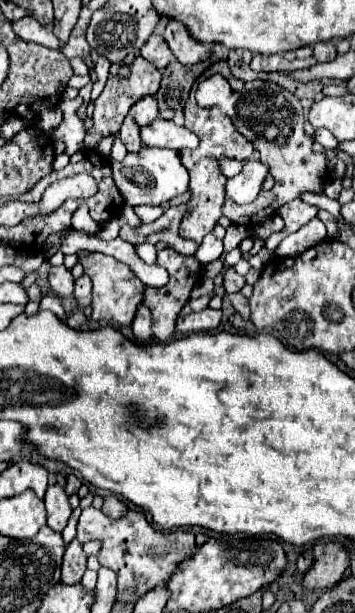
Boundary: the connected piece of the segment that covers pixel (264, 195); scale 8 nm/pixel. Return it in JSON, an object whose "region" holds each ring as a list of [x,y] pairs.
{"region":[[[212,75],[198,85],[196,101],[200,107],[216,105],[226,111],[236,129],[260,151],[260,161],[270,169],[272,177],[276,179],[274,187],[270,191],[262,191],[260,197],[256,197],[256,201],[250,205],[238,205],[232,199],[226,199],[222,211],[234,225],[246,225],[252,229],[268,215],[284,207],[286,201],[300,197],[304,191],[324,191],[324,179],[328,179],[328,157],[324,155],[324,151],[314,153],[314,139],[304,133],[302,105],[290,91],[272,81],[256,79],[246,83],[244,89],[236,93],[230,89],[230,83],[222,75]]]}

